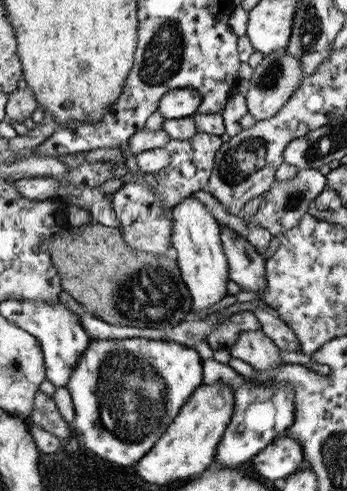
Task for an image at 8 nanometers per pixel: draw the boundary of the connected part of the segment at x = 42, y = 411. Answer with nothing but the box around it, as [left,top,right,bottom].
[29,393,70,440]

